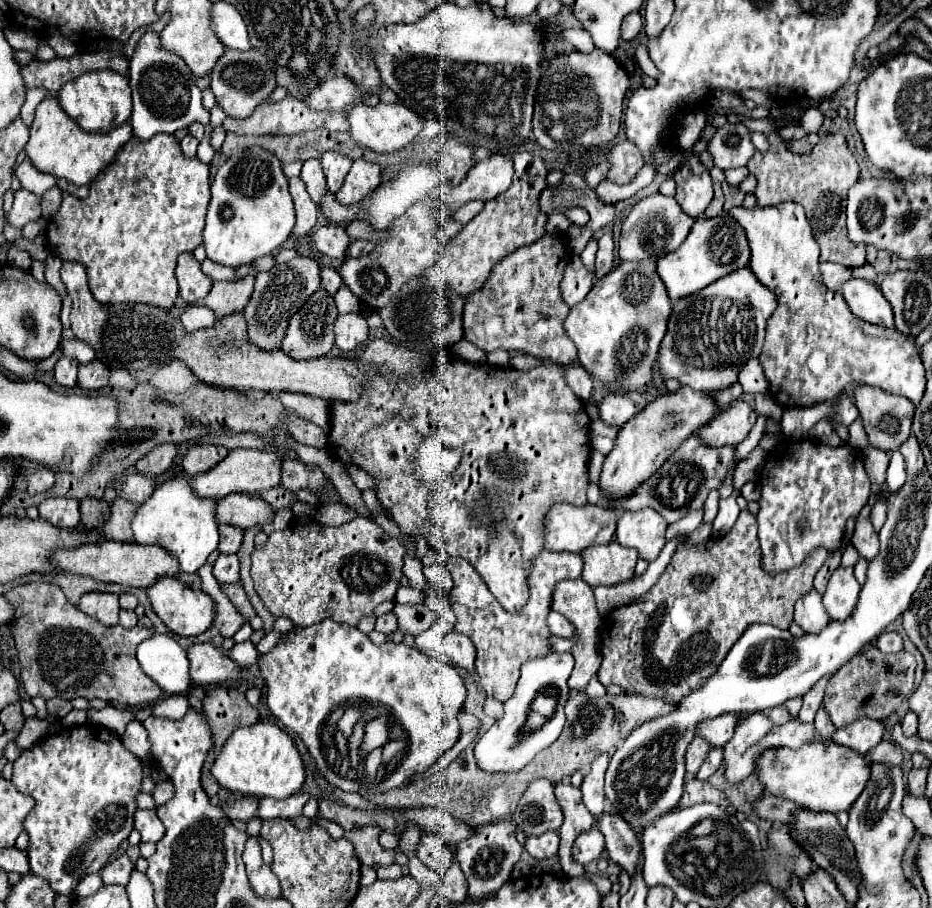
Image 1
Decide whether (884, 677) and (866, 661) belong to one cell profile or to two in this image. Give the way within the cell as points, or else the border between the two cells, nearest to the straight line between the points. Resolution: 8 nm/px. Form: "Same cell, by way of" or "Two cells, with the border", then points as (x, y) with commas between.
Same cell, by way of (868, 677)

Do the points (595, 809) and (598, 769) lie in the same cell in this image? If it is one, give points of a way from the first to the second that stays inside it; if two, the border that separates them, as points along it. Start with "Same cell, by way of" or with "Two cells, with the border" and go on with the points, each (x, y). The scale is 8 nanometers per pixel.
Same cell, by way of (589, 789)

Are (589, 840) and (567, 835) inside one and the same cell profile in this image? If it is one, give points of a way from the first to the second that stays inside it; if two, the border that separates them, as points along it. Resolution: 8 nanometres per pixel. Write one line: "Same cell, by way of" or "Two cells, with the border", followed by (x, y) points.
Two cells, with the border (570, 847), (573, 846), (574, 841), (576, 841), (580, 833), (584, 833), (584, 831), (590, 830), (593, 826), (596, 825)

